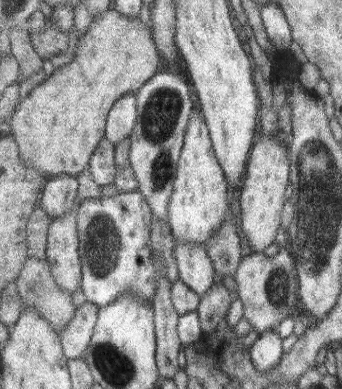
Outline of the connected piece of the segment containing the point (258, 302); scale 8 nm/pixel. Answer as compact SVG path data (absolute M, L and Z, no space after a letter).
M281 250L273 256L267 256L263 251L252 251L243 259L235 279L245 306L244 316L261 333L276 330L297 304L303 304L299 264L291 250Z

